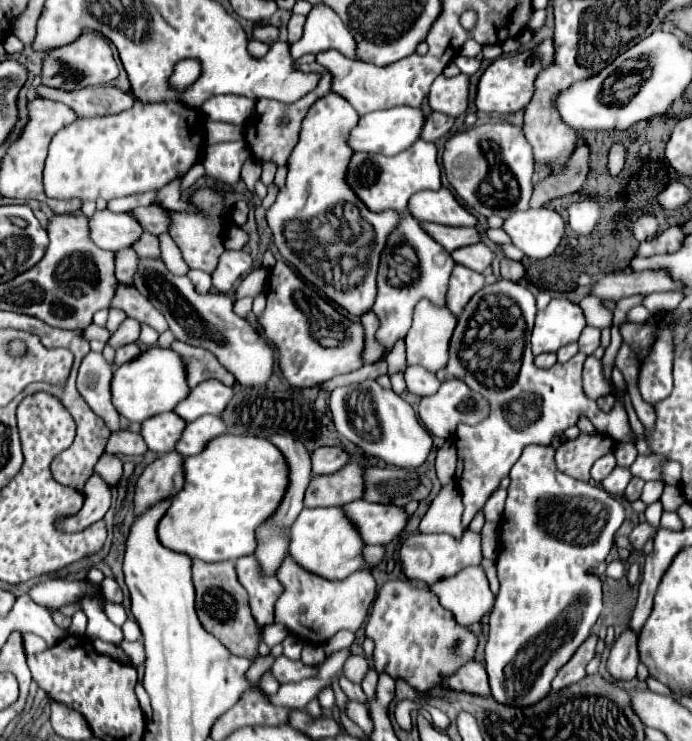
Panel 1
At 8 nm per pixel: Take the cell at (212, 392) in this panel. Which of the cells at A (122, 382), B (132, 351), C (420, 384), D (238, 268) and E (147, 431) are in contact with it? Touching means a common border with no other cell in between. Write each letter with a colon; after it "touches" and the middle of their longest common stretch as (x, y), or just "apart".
A: touches (182, 400)
B: apart
C: apart
D: apart
E: touches (180, 417)

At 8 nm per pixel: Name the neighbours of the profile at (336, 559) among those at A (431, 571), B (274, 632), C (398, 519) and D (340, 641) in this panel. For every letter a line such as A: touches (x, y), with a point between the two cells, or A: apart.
A: apart
B: apart
C: touches (352, 524)
D: apart

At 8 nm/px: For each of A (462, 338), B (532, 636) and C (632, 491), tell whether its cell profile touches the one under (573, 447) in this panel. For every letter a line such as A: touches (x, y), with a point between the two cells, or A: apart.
A: touches (607, 436)
B: touches (564, 472)
C: apart

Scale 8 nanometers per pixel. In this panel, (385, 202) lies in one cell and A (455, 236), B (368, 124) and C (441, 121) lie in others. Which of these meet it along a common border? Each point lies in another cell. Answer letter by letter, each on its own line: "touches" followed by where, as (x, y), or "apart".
A: apart
B: touches (386, 154)
C: touches (426, 140)

